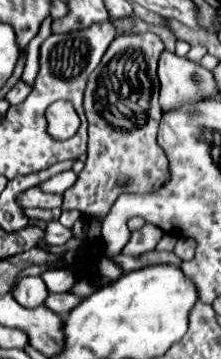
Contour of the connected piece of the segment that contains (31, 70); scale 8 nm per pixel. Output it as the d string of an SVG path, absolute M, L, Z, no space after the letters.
M43 22L39 34L29 42L29 48L27 48L27 64L25 64L25 70L23 70L23 76L21 80L29 86L33 86L35 78L37 78L37 72L39 72L39 46L43 44L43 40L51 34L51 22Z

